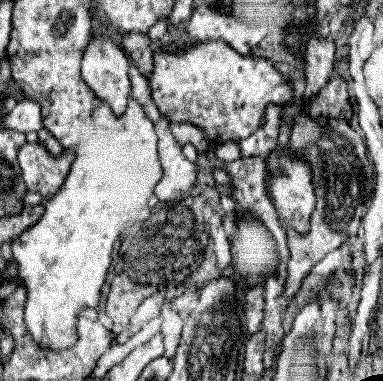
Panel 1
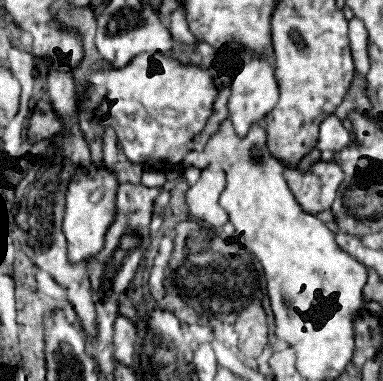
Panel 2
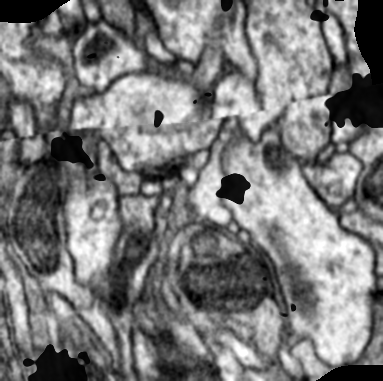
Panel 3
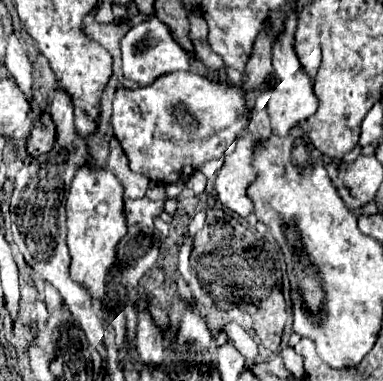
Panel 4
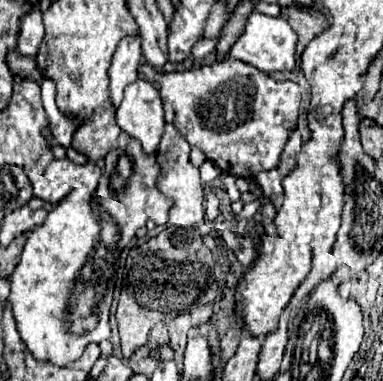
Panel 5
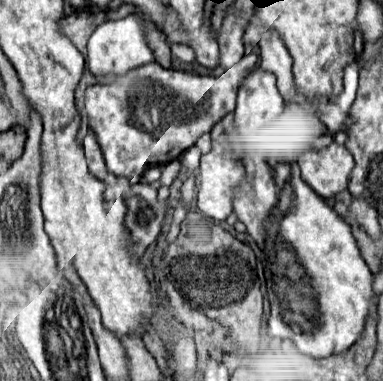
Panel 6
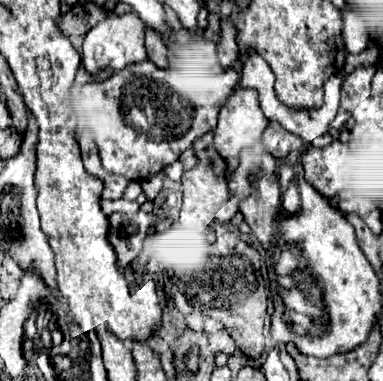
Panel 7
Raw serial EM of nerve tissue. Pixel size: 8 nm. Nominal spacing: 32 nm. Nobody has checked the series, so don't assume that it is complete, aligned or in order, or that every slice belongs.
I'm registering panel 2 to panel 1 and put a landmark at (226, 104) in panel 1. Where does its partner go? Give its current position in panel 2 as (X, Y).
(155, 129)

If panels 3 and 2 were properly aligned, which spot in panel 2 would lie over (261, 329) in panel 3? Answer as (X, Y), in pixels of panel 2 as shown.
(243, 334)

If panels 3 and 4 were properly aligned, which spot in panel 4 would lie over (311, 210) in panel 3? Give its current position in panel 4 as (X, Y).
(330, 210)

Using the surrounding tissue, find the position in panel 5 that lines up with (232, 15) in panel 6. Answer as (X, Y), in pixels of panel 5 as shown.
(152, 9)

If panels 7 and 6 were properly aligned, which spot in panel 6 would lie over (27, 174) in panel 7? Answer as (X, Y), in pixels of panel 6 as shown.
(31, 175)

